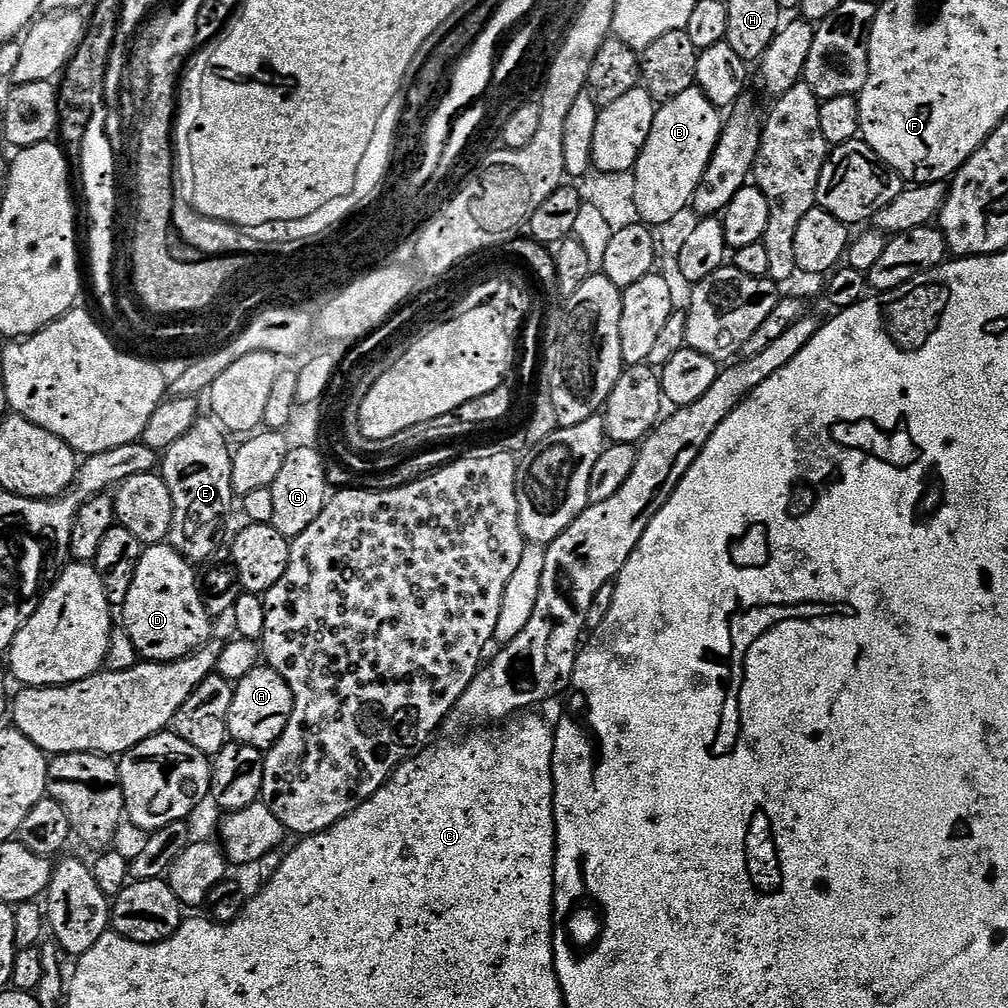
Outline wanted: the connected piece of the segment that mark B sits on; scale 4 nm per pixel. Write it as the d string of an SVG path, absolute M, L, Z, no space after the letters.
M695 86L678 94L678 98L663 101L657 107L654 126L650 126L650 138L646 138L646 146L642 146L642 154L638 154L634 169L634 196L643 223L649 226L668 224L675 216L682 215L684 208L686 212L706 174L706 166L710 166L723 129L721 109L714 107L710 98L706 98L706 94L702 94L702 90Z

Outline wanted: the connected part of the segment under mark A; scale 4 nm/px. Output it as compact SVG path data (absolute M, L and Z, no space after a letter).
M255 668L246 674L246 678L235 681L234 702L230 702L228 735L237 744L267 750L282 738L293 710L294 694L288 683L272 668Z

